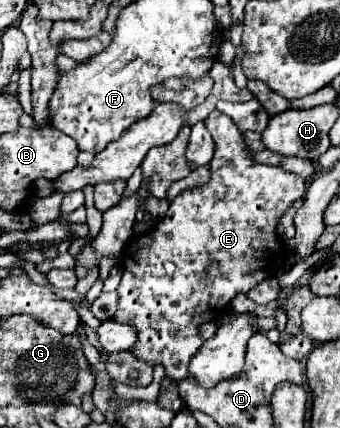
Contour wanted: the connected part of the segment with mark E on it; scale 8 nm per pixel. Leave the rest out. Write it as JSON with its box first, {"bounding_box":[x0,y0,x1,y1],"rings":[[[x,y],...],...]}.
{"bounding_box":[113,110,305,412],"rings":[[[213,110],[207,116],[205,126],[215,140],[215,156],[209,164],[209,182],[181,192],[169,204],[165,218],[161,218],[153,230],[133,236],[131,242],[127,242],[121,254],[123,278],[117,288],[119,304],[113,316],[115,322],[129,324],[137,330],[137,342],[131,348],[131,354],[149,366],[161,364],[165,368],[165,376],[173,384],[159,390],[157,402],[177,412],[185,408],[177,392],[177,382],[187,376],[189,360],[203,344],[199,328],[211,322],[237,294],[247,294],[285,264],[287,248],[281,238],[277,240],[277,226],[293,202],[305,194],[303,178],[287,174],[275,166],[259,164],[251,158],[251,150],[231,118]]]}

